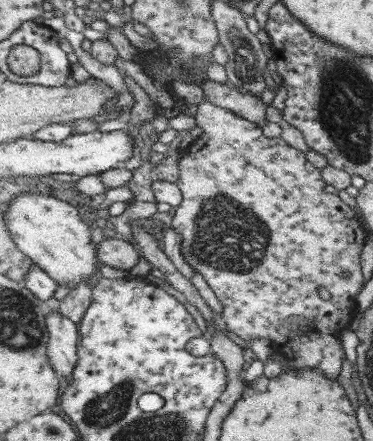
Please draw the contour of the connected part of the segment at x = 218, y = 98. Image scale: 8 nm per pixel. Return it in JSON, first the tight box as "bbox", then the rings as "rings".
{"bbox":[200,80,265,123],"rings":[[[208,80],[208,83],[200,85],[203,91],[203,97],[216,105],[222,107],[238,115],[242,119],[252,123],[262,123],[264,119],[265,105],[259,96],[252,95],[252,93],[242,93],[234,87],[230,88],[224,83],[214,82]]]}

